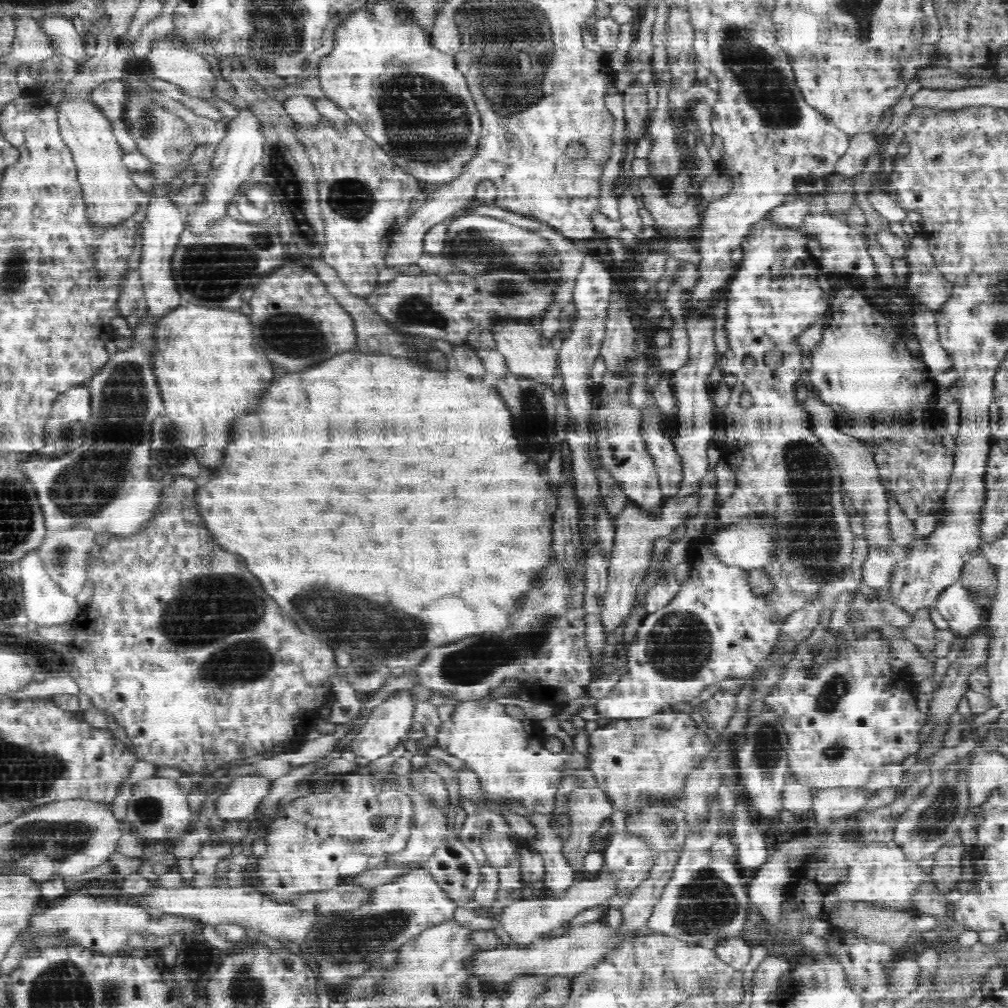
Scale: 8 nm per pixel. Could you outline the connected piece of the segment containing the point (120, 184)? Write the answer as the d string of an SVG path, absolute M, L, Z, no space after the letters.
M69 101L59 104L58 122L61 138L71 150L77 181L84 201L84 220L87 228L110 232L136 216L154 198L154 191L143 192L131 179L132 173L122 162L124 151L118 145L108 119L88 101Z

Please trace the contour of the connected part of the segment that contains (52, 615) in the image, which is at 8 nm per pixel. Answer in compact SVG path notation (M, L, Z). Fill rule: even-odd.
M35 551L28 554L28 558L20 560L22 570L20 580L23 585L23 609L26 612L26 619L38 626L55 626L65 623L74 623L74 620L81 617L83 609L75 598L67 596L60 591L57 585L50 580L42 568L41 562L37 560Z

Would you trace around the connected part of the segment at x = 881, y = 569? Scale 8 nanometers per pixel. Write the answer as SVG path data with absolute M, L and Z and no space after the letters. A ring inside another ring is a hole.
M870 549L859 566L859 585L881 590L888 584L889 570L896 562L894 554Z

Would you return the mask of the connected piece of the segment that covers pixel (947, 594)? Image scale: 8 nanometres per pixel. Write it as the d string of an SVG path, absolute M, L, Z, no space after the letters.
M958 582L946 586L938 594L934 606L948 622L949 629L954 634L966 636L970 631L984 624L985 607L974 605L968 597L968 590L960 586Z

